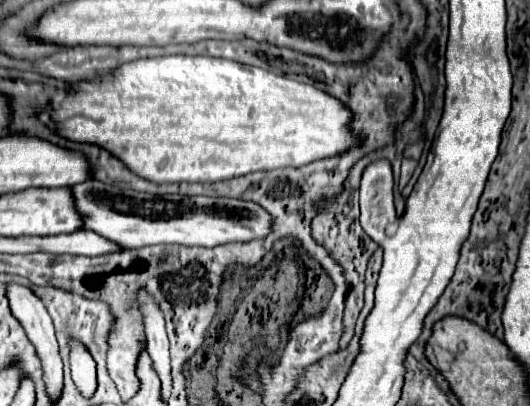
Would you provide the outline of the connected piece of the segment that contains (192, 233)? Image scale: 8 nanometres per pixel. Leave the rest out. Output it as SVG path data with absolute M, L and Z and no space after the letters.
M99 180L73 186L79 210L87 218L87 228L119 242L123 248L143 248L153 244L183 244L215 248L229 242L263 240L273 232L273 216L257 202L221 196L183 196L183 194L145 194L121 190Z

